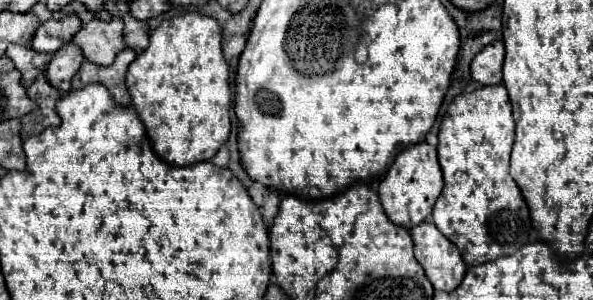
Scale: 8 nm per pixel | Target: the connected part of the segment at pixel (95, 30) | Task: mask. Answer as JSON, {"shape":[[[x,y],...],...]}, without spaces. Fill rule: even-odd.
{"shape":[[[113,17],[109,23],[93,19],[75,37],[73,43],[83,49],[87,61],[97,65],[111,65],[121,49],[125,49],[123,21]]]}

